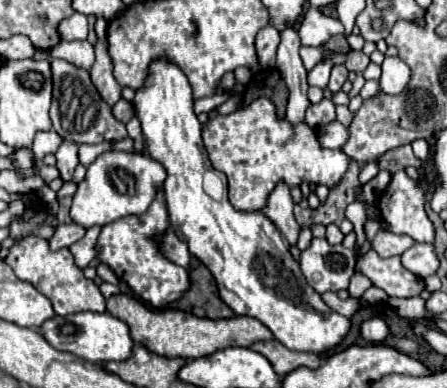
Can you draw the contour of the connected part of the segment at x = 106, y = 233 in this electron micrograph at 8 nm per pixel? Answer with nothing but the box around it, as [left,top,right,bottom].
[99,192,187,308]

